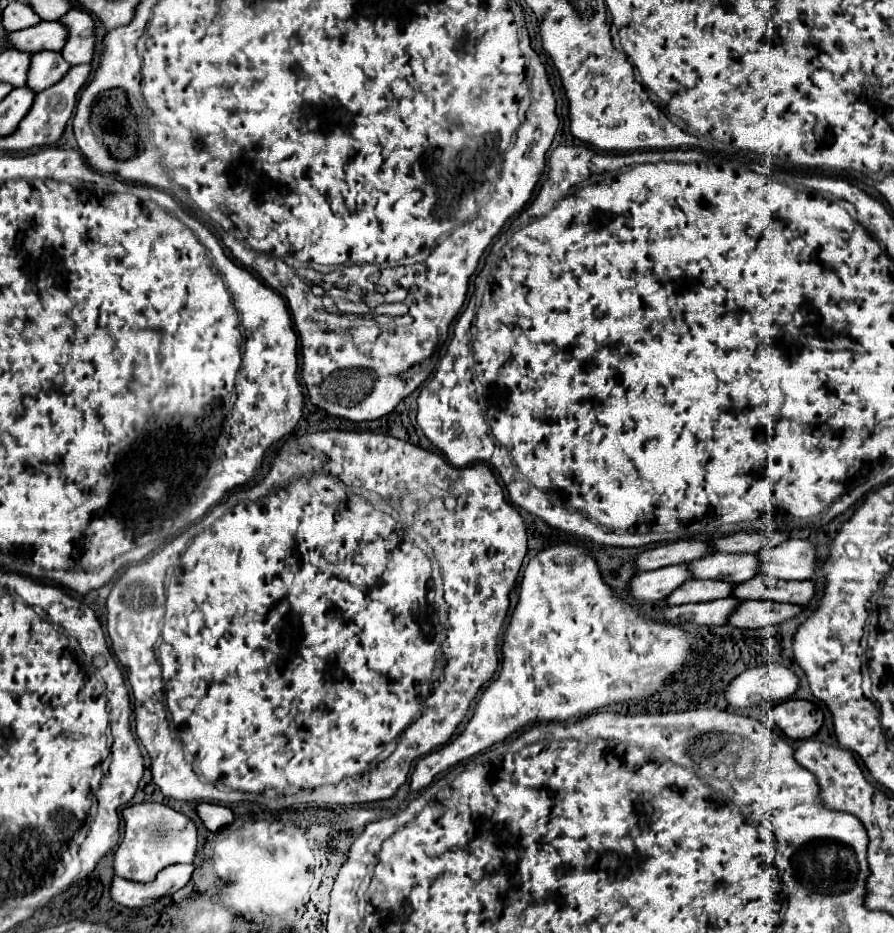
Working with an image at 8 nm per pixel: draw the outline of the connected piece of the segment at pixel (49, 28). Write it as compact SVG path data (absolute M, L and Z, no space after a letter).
M40 21L36 27L8 33L8 43L22 53L38 51L60 51L64 47L64 27L60 23Z

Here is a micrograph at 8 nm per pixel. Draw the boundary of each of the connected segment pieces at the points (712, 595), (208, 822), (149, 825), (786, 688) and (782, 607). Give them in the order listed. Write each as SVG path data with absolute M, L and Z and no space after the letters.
M688 579L684 581L670 597L666 597L666 605L684 605L684 603L704 603L722 597L730 597L732 583L724 581L698 581Z
M198 803L196 813L202 819L204 827L208 831L218 831L224 825L230 825L234 821L234 813L224 807L224 805L214 805L214 803Z
M140 803L126 807L122 811L122 817L126 825L124 825L124 839L114 853L114 875L128 881L150 883L164 867L194 861L196 825L186 815L160 803Z
M766 663L738 675L726 689L728 705L736 709L752 707L760 701L784 701L798 687L798 677L784 665Z
M742 601L728 617L728 625L740 629L758 629L772 623L782 623L800 613L800 609L800 605L774 601Z

